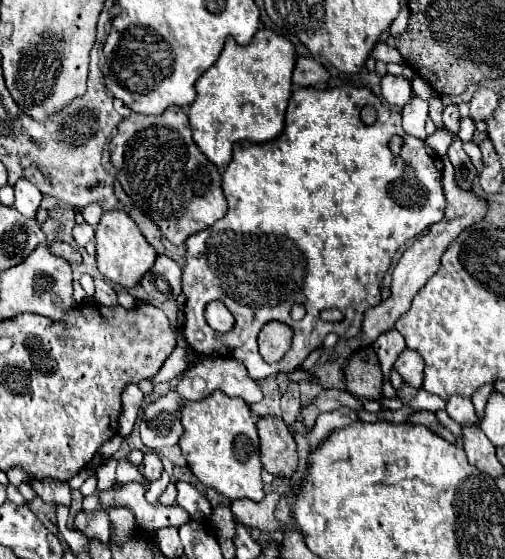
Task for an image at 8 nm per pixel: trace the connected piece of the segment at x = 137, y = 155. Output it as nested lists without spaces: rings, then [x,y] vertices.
[[[170,106],[160,116],[132,112],[128,118],[124,118],[118,126],[118,134],[110,142],[110,158],[116,168],[116,180],[122,184],[124,192],[148,218],[152,218],[160,226],[164,238],[176,246],[184,244],[188,236],[208,230],[216,220],[226,214],[226,200],[220,188],[222,176],[218,168],[194,144],[188,116],[178,106]]]

